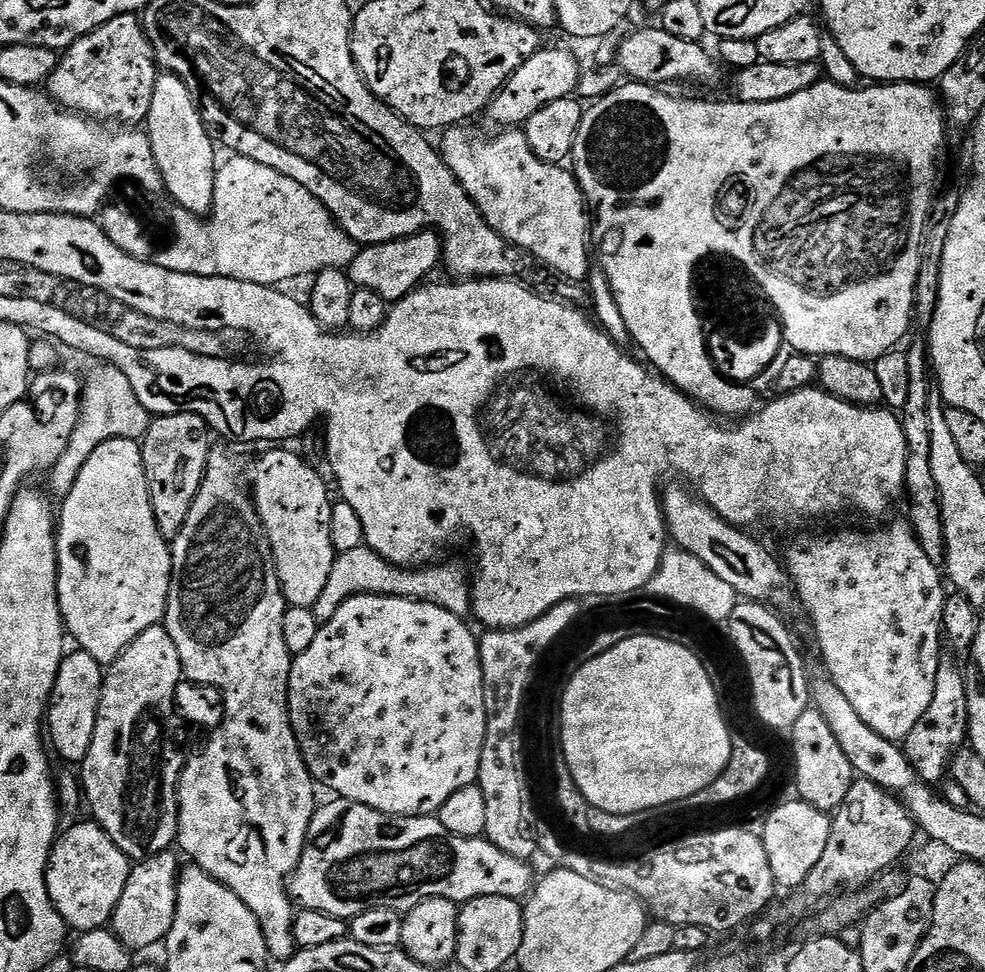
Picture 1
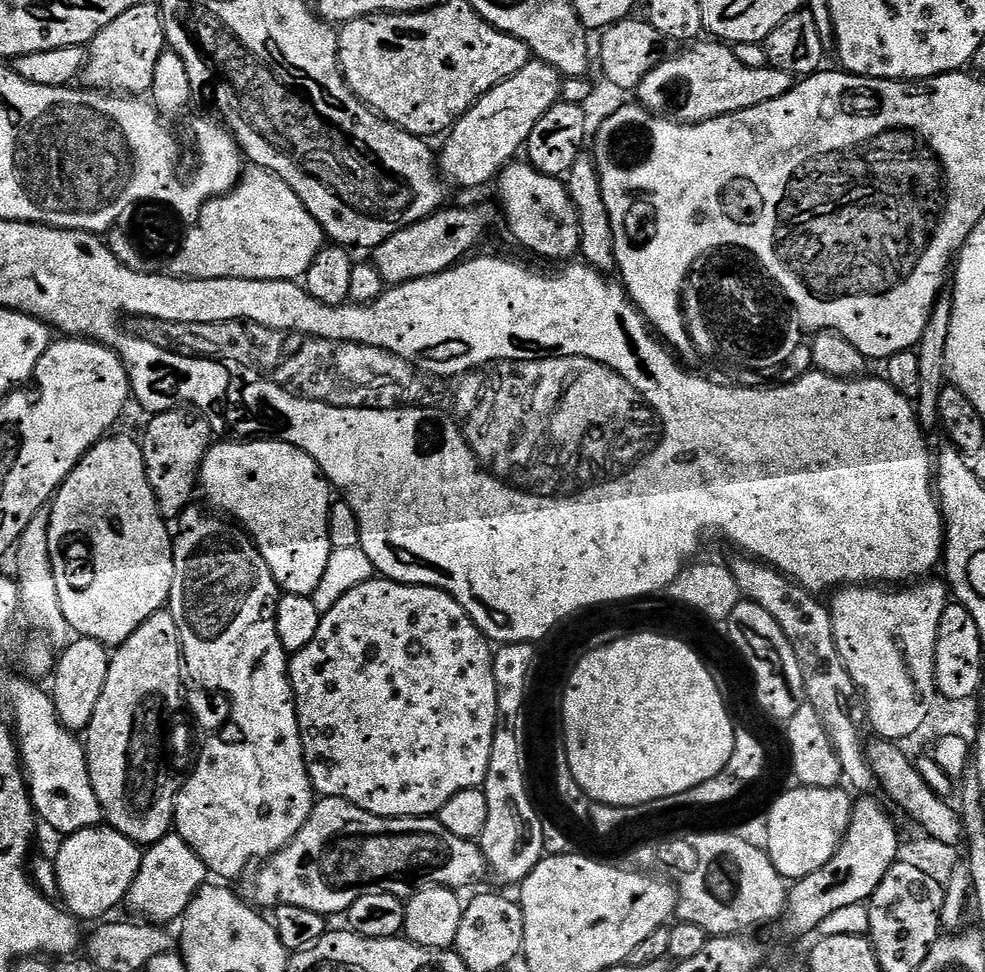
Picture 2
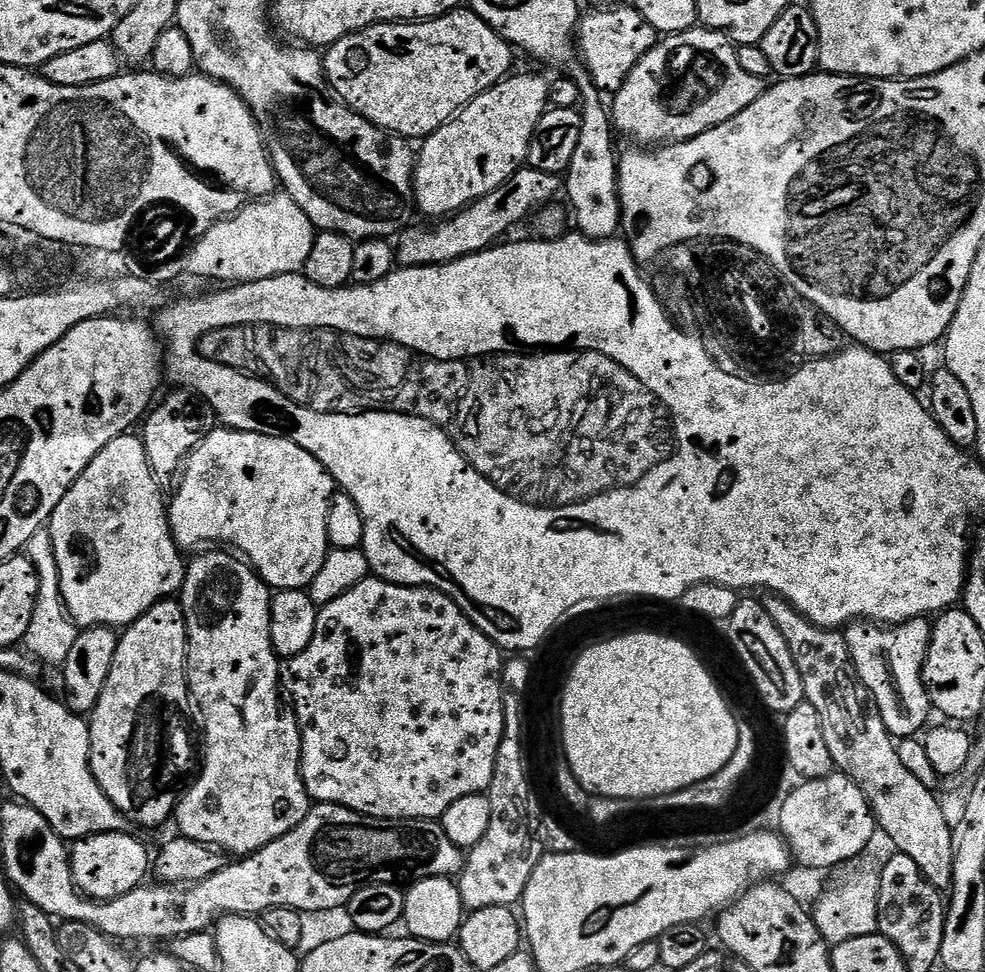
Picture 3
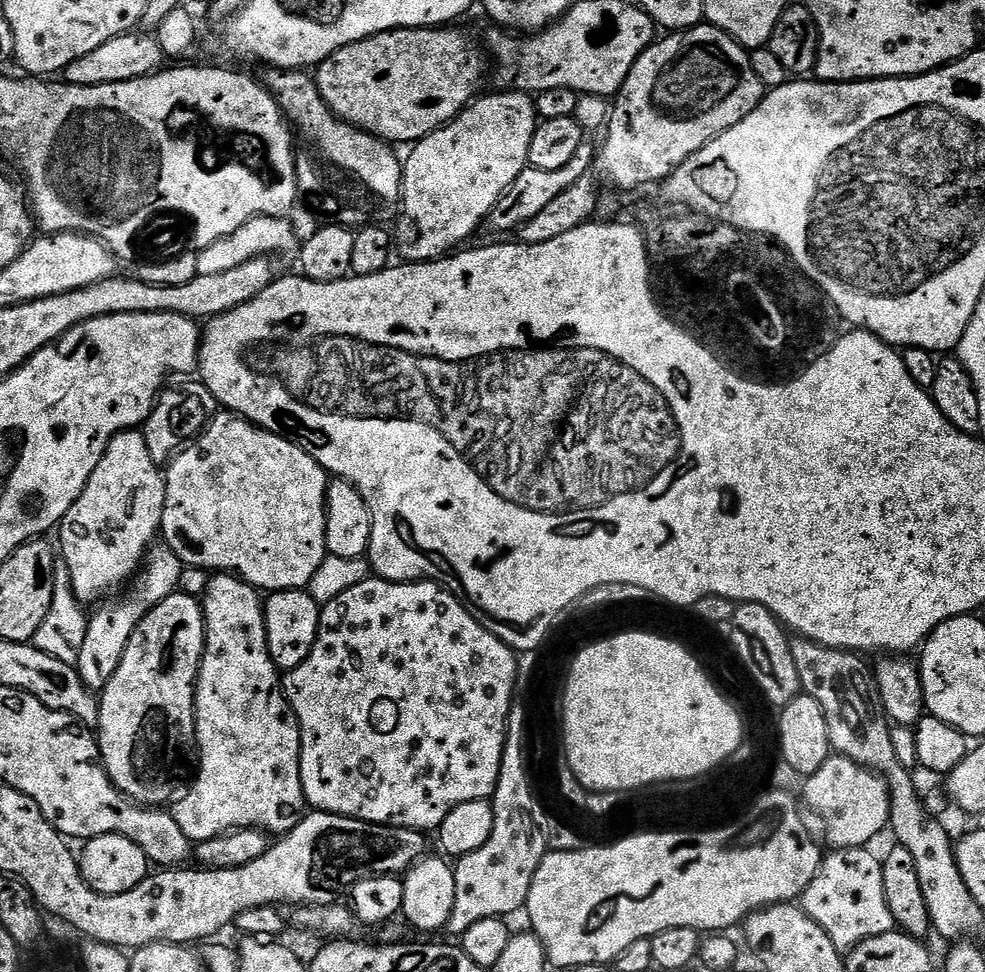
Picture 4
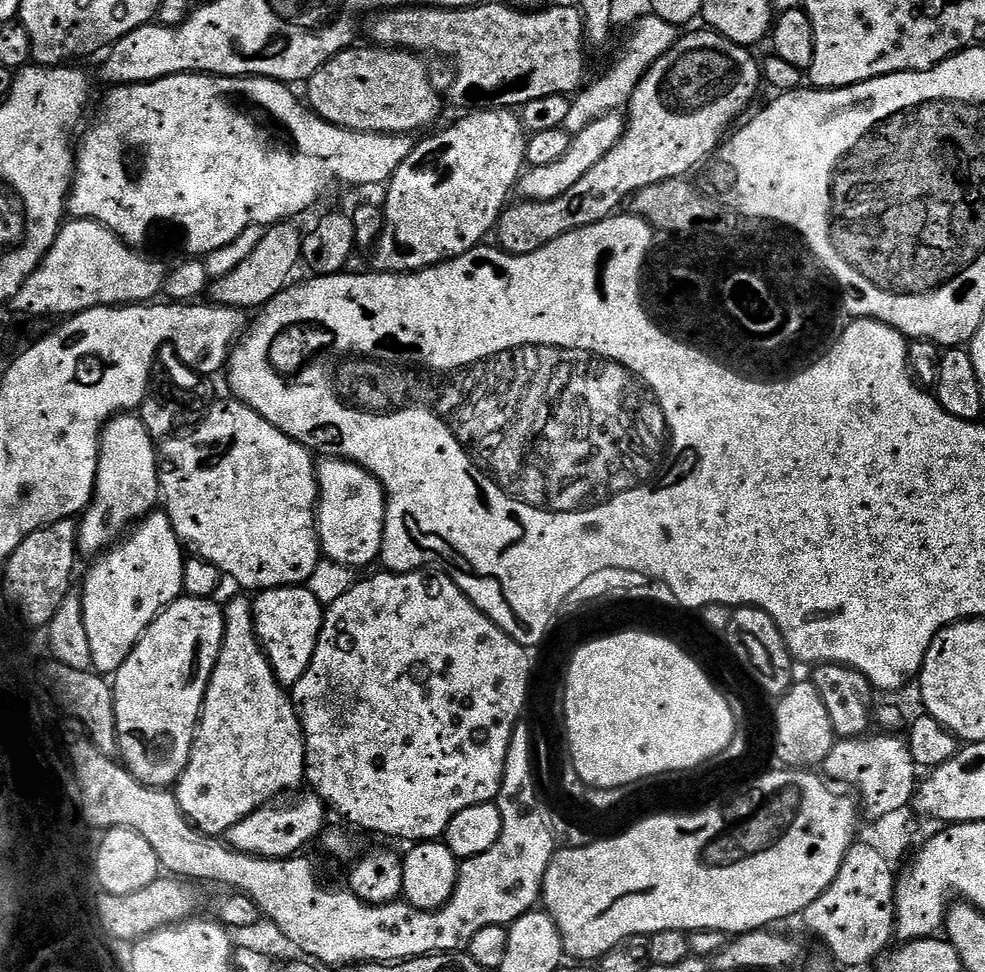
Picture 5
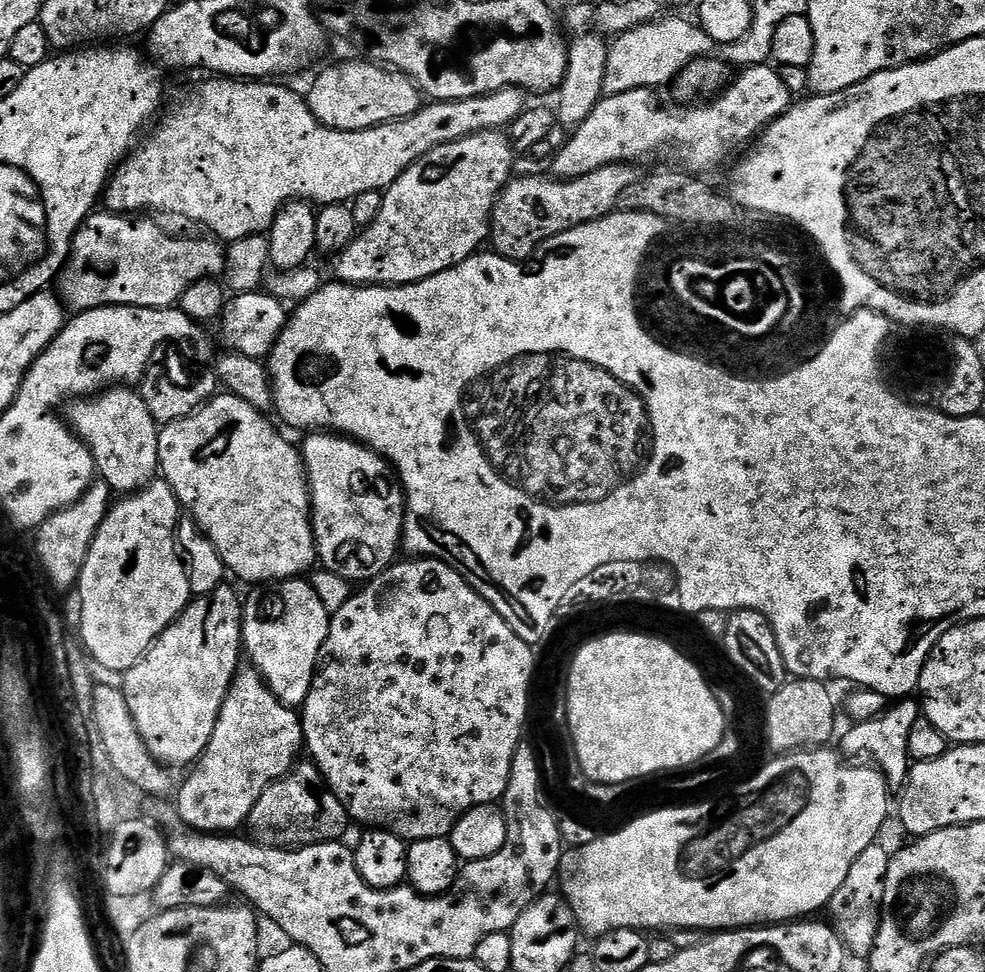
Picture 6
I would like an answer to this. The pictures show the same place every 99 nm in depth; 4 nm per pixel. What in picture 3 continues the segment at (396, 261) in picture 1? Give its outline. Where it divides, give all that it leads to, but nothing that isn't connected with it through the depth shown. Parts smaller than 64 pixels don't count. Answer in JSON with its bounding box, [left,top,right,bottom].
[395,166,562,268]

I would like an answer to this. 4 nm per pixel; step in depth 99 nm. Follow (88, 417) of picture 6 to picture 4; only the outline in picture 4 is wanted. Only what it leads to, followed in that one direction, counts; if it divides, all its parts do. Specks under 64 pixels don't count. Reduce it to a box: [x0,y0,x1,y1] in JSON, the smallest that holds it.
[58,431,166,601]

